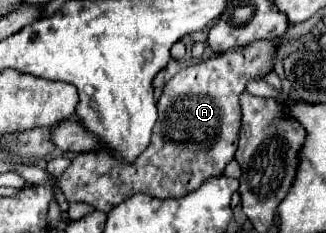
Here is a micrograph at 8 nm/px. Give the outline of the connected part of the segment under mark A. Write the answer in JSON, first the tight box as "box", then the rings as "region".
{"box":[53,40,275,214],"region":[[[259,40],[183,68],[165,84],[157,102],[159,118],[153,126],[151,142],[133,166],[119,166],[107,152],[77,154],[63,174],[53,176],[55,186],[63,190],[69,202],[87,202],[107,214],[137,192],[155,198],[177,198],[197,190],[205,180],[221,176],[237,150],[239,96],[247,82],[273,70],[275,54],[273,42]]]}

